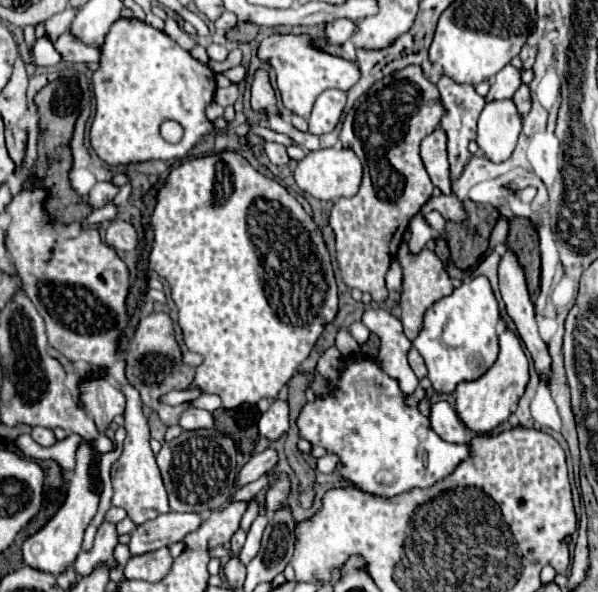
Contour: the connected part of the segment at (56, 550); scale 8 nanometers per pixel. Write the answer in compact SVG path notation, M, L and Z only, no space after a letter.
M83 439L77 447L77 465L71 473L71 481L69 481L69 491L67 491L67 499L63 503L63 507L53 515L53 519L39 529L35 535L31 535L22 545L23 561L35 569L43 569L49 571L53 575L65 571L69 565L73 565L77 553L81 551L81 541L83 541L83 533L87 529L87 525L91 523L91 519L97 513L99 507L99 493L95 489L91 489L93 485L97 485L97 475L95 475L95 467L97 467L97 455L95 453L87 453L87 441Z

